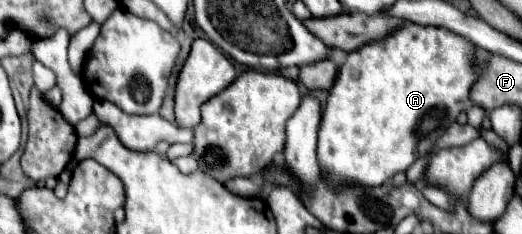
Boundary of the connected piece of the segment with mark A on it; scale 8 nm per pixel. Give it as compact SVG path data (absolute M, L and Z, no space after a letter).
M406 24L392 30L382 40L350 52L346 62L338 68L338 78L330 90L318 130L318 162L328 184L342 186L346 182L356 182L364 186L382 186L390 182L394 174L408 170L414 160L434 148L446 128L466 110L470 88L480 78L480 72L476 46L468 38L440 26Z

